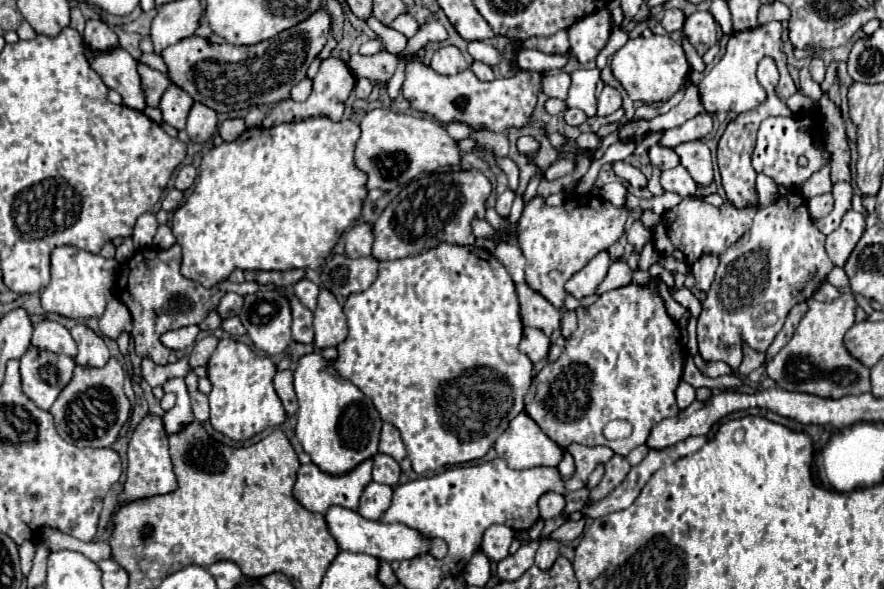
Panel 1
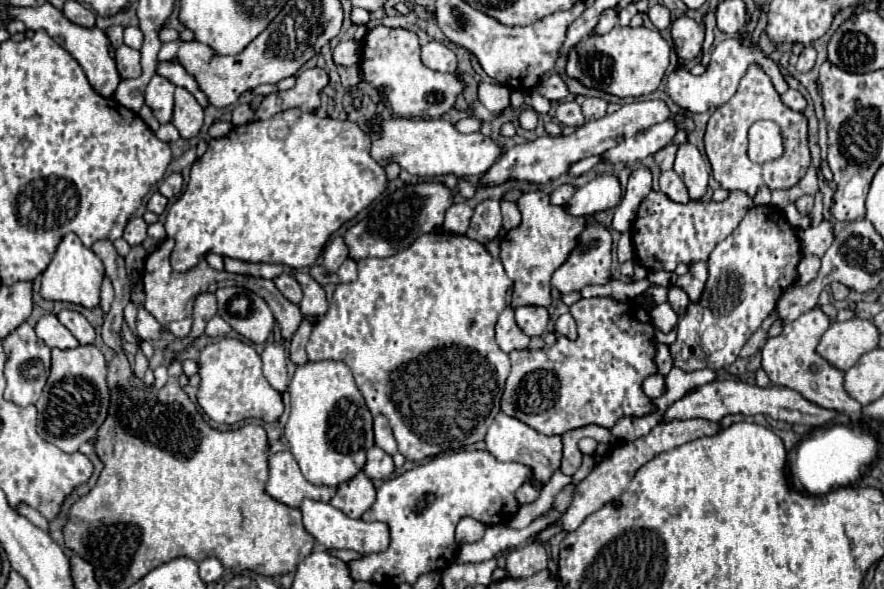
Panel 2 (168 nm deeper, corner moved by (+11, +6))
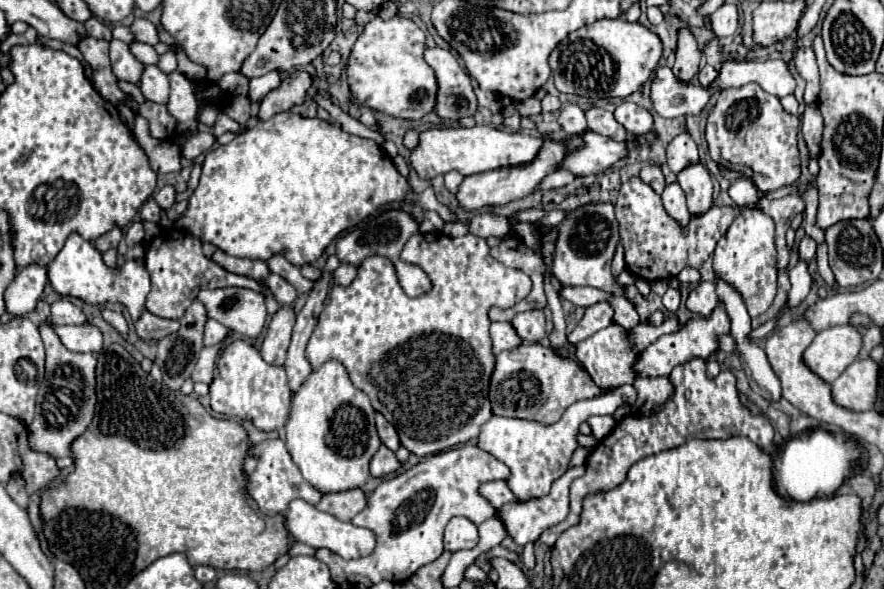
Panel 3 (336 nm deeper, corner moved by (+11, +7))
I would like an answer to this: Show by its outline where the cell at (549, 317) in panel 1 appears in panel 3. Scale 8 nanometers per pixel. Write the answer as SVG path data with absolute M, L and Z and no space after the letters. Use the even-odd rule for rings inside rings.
M543 311L517 313L511 319L511 325L517 331L517 335L527 343L539 343L547 335L545 333L545 315L543 315Z

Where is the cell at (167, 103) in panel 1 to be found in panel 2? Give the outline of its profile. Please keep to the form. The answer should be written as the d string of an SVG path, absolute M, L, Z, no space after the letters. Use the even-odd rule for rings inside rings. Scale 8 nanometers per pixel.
M153 76L145 90L145 104L153 110L153 116L159 120L159 124L171 122L173 116L173 94L175 86L161 76Z

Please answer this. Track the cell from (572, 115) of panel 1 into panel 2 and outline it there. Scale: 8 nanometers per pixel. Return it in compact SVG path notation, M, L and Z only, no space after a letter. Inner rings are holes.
M563 102L555 110L555 120L563 126L583 126L585 118L581 114L581 106L577 102Z

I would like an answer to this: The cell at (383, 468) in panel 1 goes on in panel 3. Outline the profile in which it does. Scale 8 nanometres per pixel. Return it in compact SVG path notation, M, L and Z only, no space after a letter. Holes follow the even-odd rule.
M385 445L379 447L379 451L375 453L375 457L371 459L371 475L373 477L385 477L389 473L395 473L401 467L401 463L397 461L395 453L391 449L387 449Z

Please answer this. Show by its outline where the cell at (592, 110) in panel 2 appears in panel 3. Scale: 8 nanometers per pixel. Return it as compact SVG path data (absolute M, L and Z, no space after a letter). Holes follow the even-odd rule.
M593 107L585 115L587 115L587 123L589 123L591 131L595 131L599 135L605 135L613 141L629 141L631 139L627 129L615 121L613 113L609 113L601 107Z

